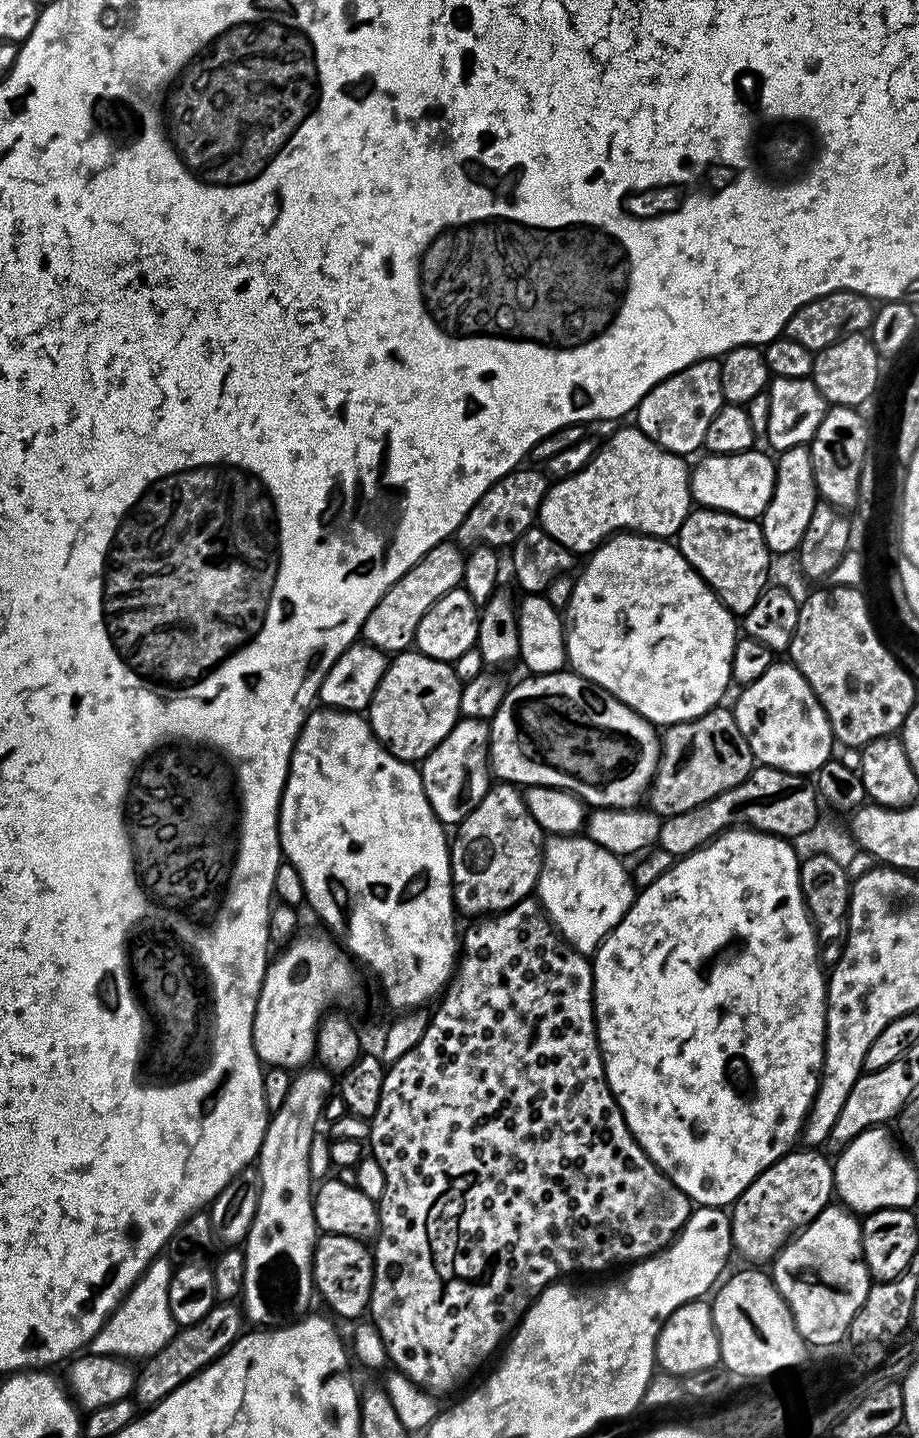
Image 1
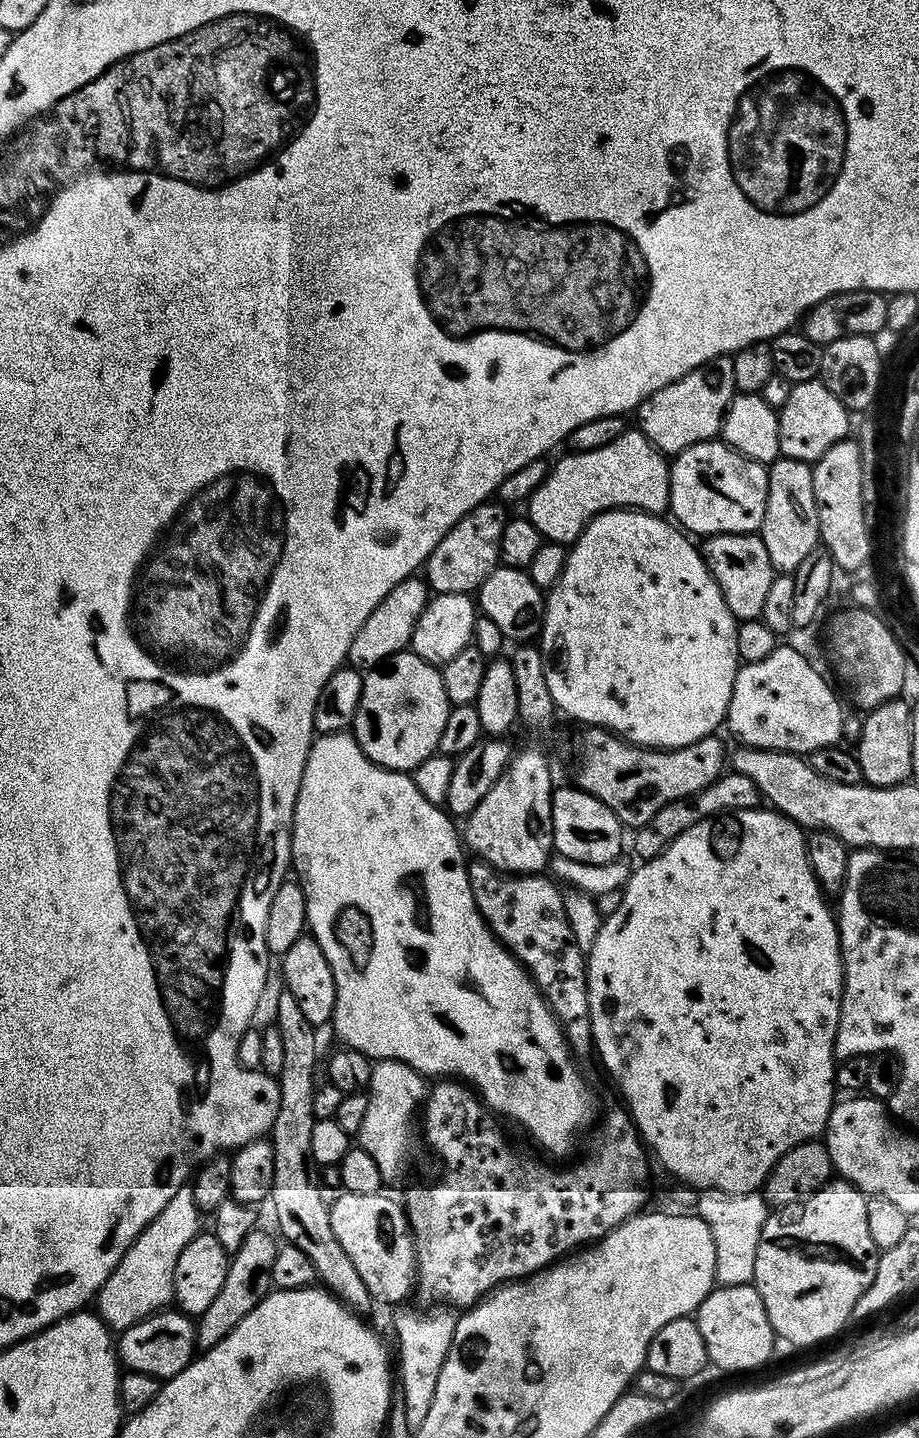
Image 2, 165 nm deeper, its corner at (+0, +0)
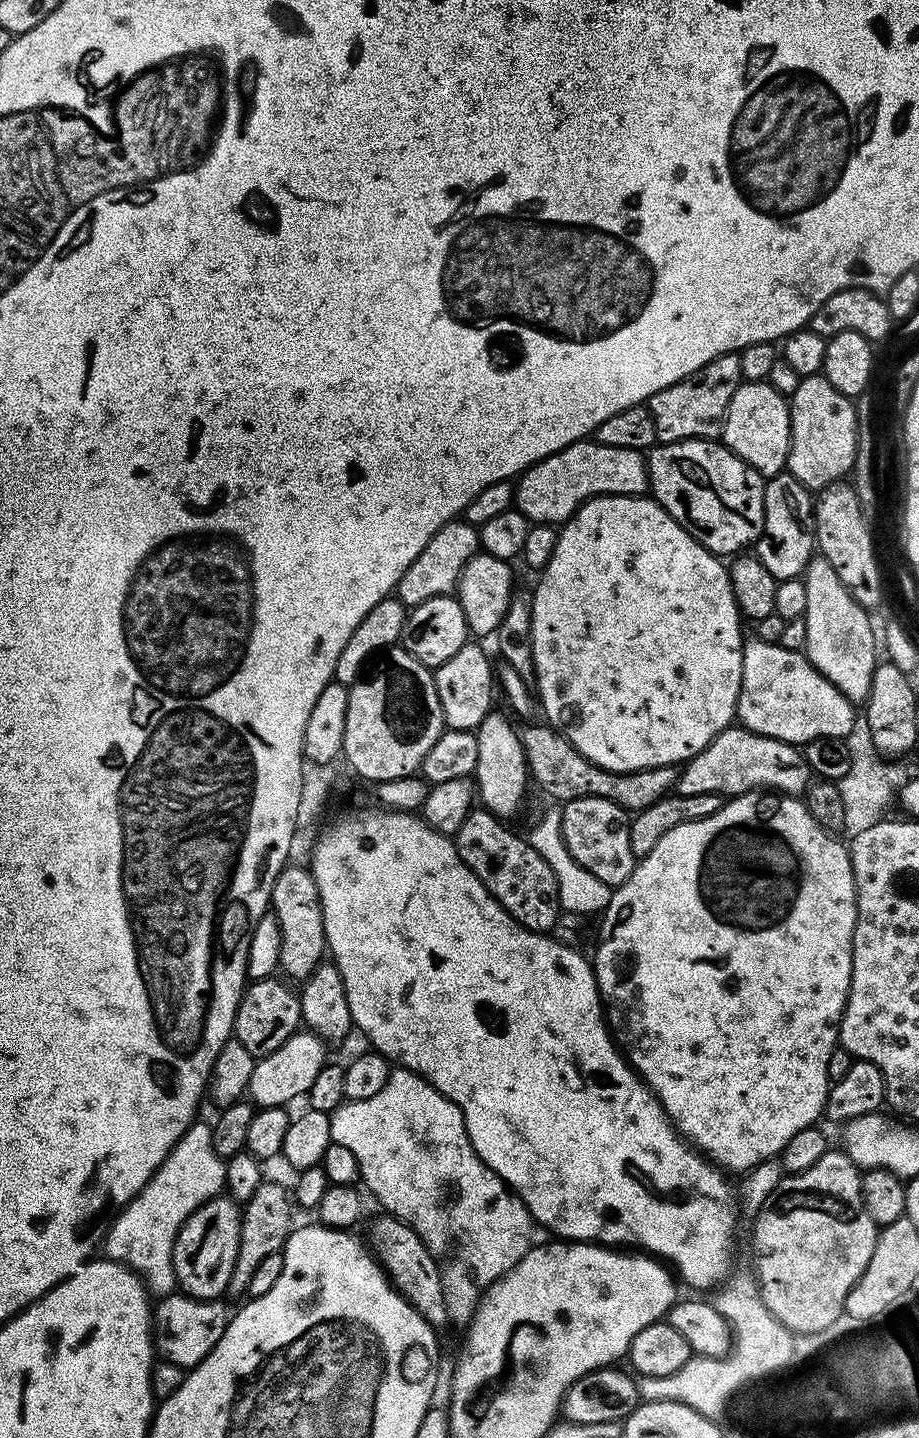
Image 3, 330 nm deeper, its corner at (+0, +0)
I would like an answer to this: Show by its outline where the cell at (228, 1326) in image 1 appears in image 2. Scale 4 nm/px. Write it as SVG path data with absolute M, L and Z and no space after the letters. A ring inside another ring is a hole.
M263 1230L251 1232L246 1234L246 1242L231 1253L222 1290L218 1290L212 1305L195 1321L197 1349L207 1350L222 1342L222 1338L226 1338L226 1334L230 1334L230 1330L234 1330L234 1326L238 1326L238 1322L242 1322L242 1318L246 1318L246 1314L250 1314L250 1310L254 1310L254 1306L258 1306L258 1302L265 1300L273 1291L272 1271L278 1247L275 1238Z

